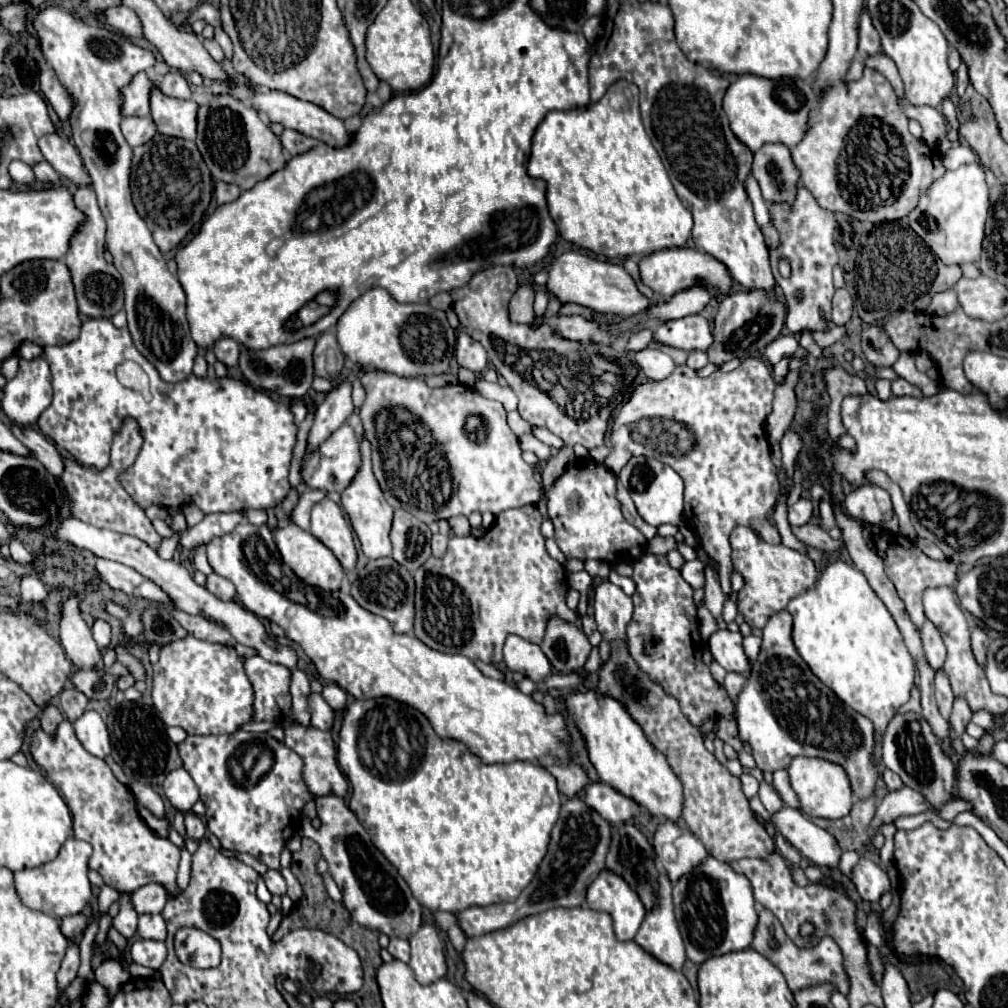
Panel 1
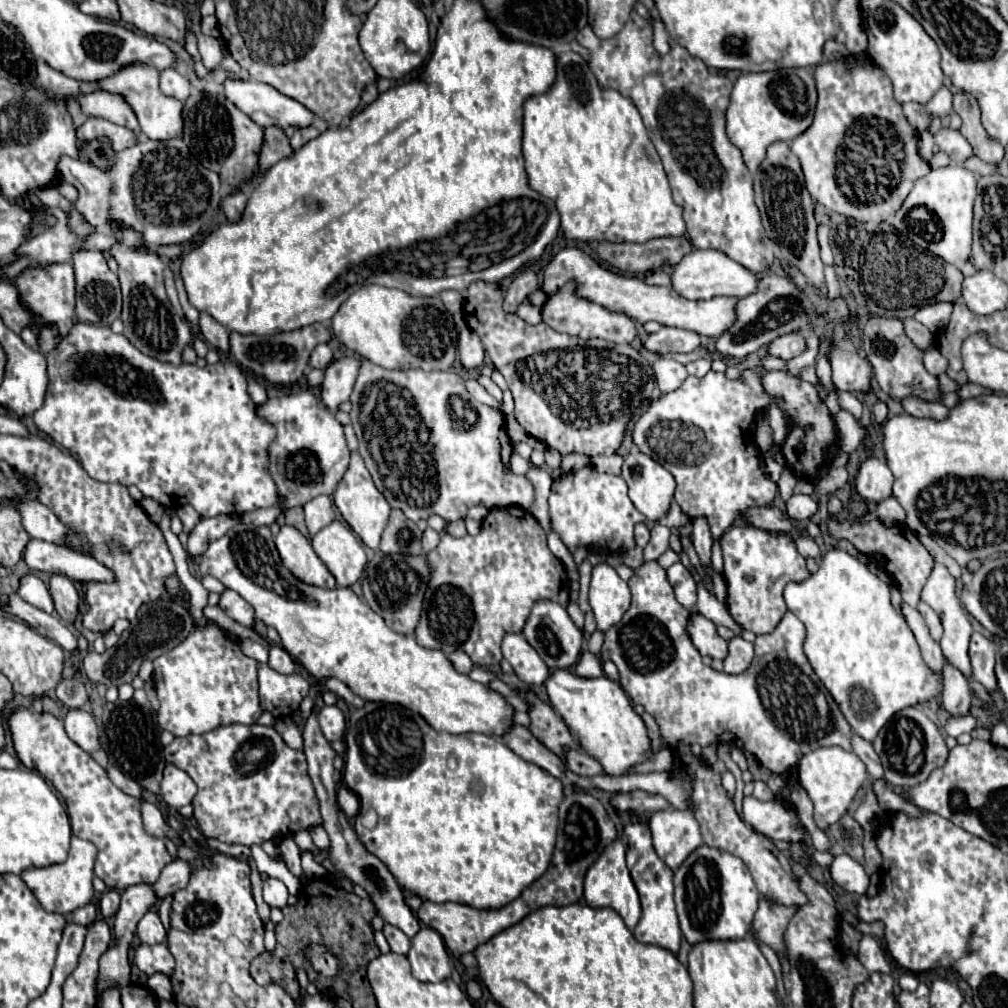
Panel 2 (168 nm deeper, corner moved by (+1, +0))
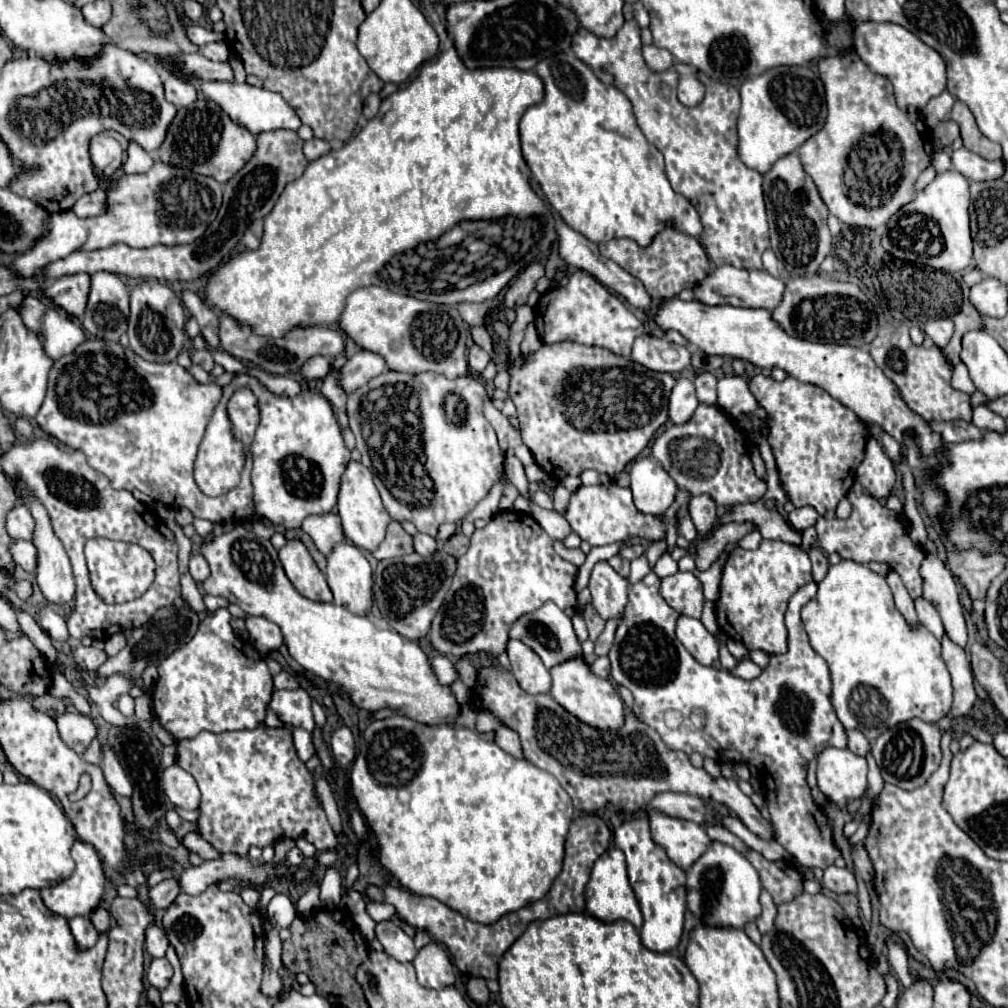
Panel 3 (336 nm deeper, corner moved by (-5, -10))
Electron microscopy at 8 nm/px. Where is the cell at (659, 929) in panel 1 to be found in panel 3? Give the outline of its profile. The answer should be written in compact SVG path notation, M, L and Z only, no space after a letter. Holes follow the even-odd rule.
M644 815L630 819L622 823L618 829L614 829L614 845L622 849L626 855L630 885L636 893L640 911L644 915L644 925L640 929L642 943L650 951L660 951L660 953L672 951L682 937L684 911L686 911L686 873L668 859L664 847L652 841L650 825Z

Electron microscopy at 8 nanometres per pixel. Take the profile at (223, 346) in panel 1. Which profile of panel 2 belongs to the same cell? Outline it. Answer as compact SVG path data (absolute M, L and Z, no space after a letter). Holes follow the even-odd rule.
M200 313L200 331L204 335L204 341L214 347L220 353L230 351L230 333L226 327L222 327L218 321L214 321L210 315Z

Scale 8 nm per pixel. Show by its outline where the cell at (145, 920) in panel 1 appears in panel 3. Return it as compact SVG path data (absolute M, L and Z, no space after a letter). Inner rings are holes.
M156 925L148 927L148 931L146 931L146 951L152 957L164 957L168 945L170 943L168 943L168 939L166 939L166 935L160 927L156 927Z

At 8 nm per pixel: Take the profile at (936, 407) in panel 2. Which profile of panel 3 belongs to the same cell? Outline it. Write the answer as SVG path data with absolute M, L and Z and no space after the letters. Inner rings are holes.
M932 421L930 427L934 431L938 431L946 443L962 443L968 439L982 439L984 437L984 433L978 427L974 427L966 421L946 421L946 423Z

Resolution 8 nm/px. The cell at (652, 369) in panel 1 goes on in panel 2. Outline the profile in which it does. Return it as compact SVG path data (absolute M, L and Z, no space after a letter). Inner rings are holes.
M658 357L658 361L654 361L652 365L654 369L654 375L658 379L658 385L660 385L660 391L662 393L668 393L670 389L676 389L686 377L686 367L678 361L674 361L672 357Z

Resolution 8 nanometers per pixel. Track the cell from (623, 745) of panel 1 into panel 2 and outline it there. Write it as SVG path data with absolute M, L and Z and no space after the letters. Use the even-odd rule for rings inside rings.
M558 669L546 681L546 689L552 707L568 725L578 747L594 757L606 775L624 775L634 765L654 759L648 729L642 717L634 711L632 701L620 683L608 677L584 679L570 673L568 669Z

